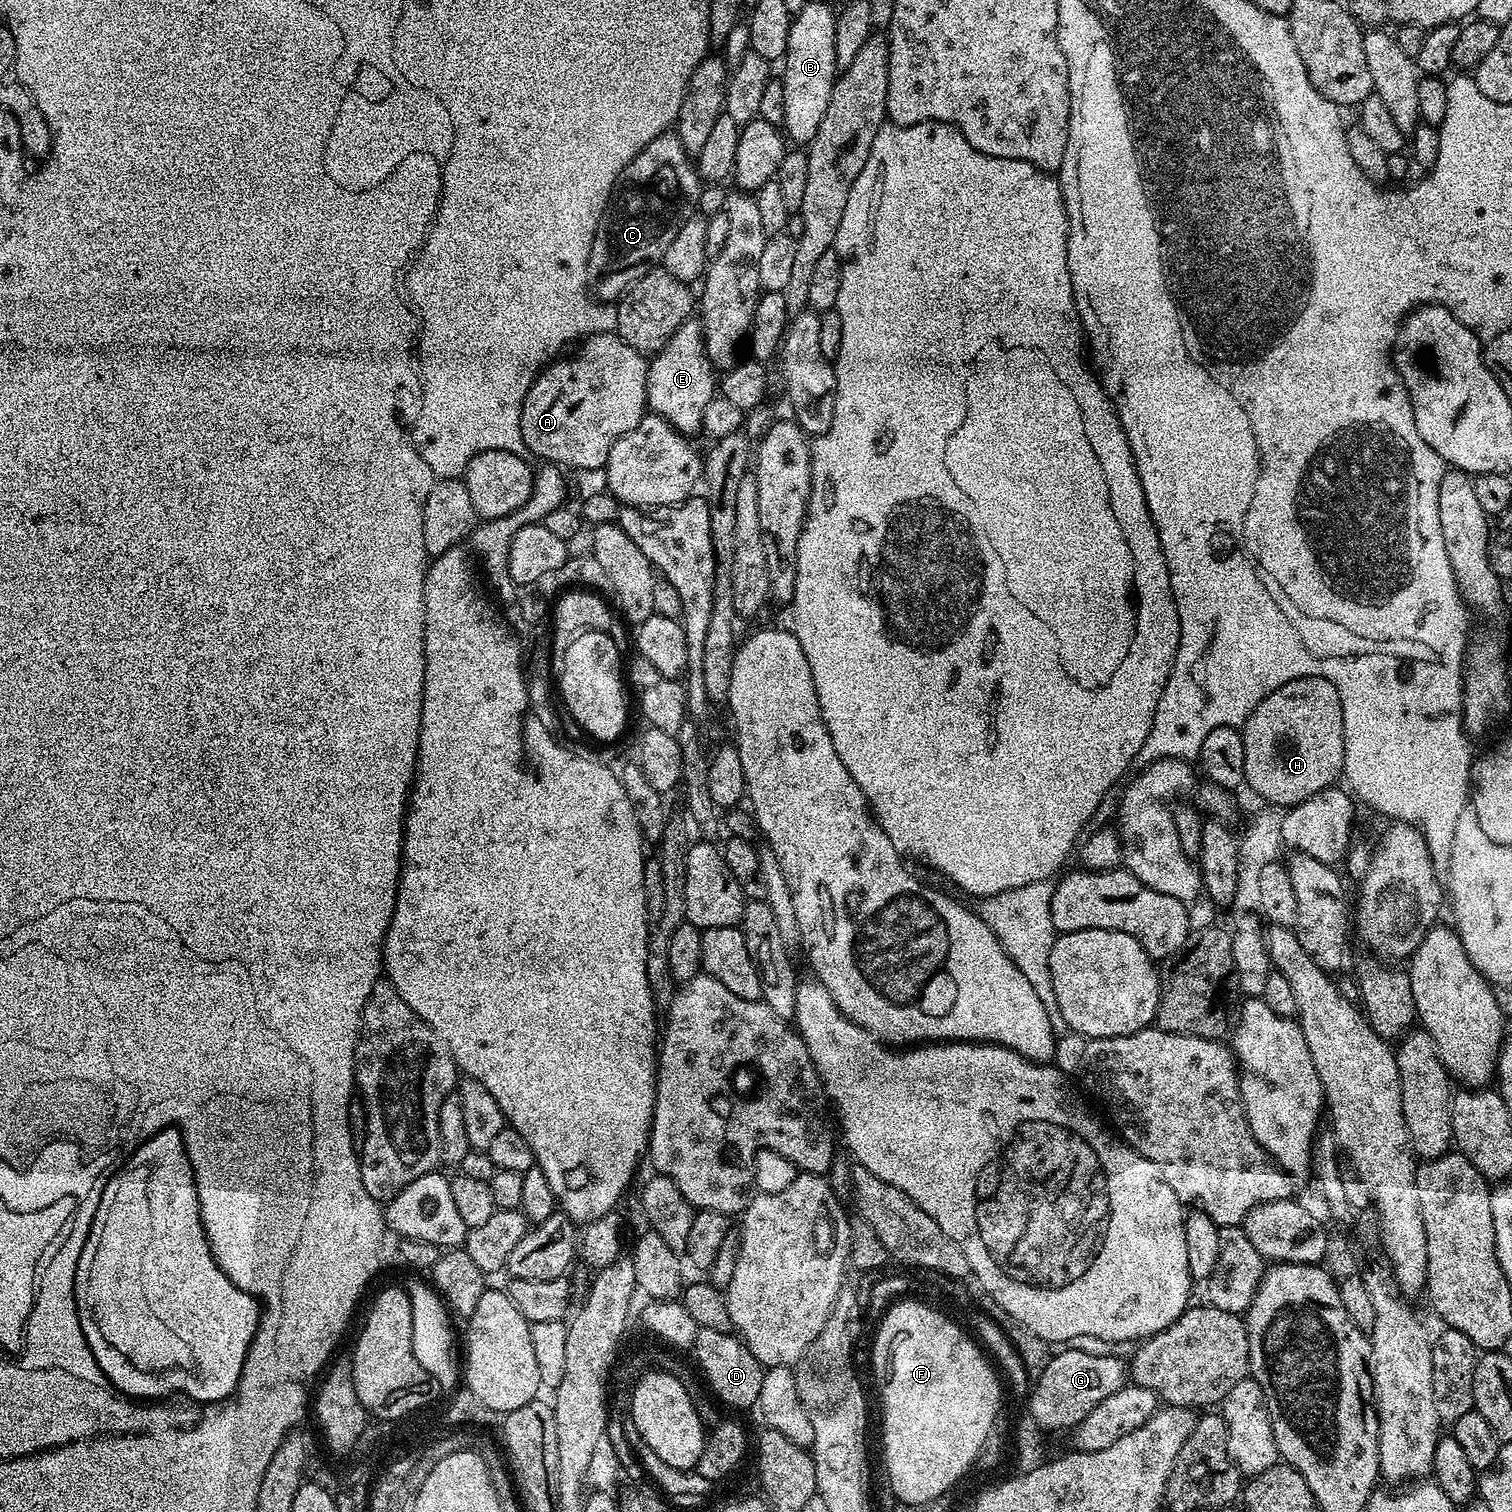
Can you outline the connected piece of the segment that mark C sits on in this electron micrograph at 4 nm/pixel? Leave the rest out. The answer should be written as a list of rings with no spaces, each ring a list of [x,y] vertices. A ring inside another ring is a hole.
[[[672,130],[663,132],[639,152],[620,171],[618,184],[619,187],[610,197],[608,207],[600,215],[600,225],[596,228],[586,266],[588,291],[601,302],[612,302],[623,296],[632,287],[633,282],[645,276],[663,261],[666,246],[670,246],[674,234],[678,234],[678,230],[689,215],[697,211],[696,203],[702,187],[693,157],[684,152],[682,142]]]

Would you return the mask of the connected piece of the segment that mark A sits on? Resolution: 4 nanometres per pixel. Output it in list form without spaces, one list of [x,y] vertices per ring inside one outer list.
[[[615,331],[599,332],[579,341],[573,356],[557,358],[536,377],[522,406],[522,438],[529,453],[541,456],[552,466],[603,469],[614,442],[634,430],[646,415],[646,374],[648,360],[645,353],[634,350],[616,335]]]

